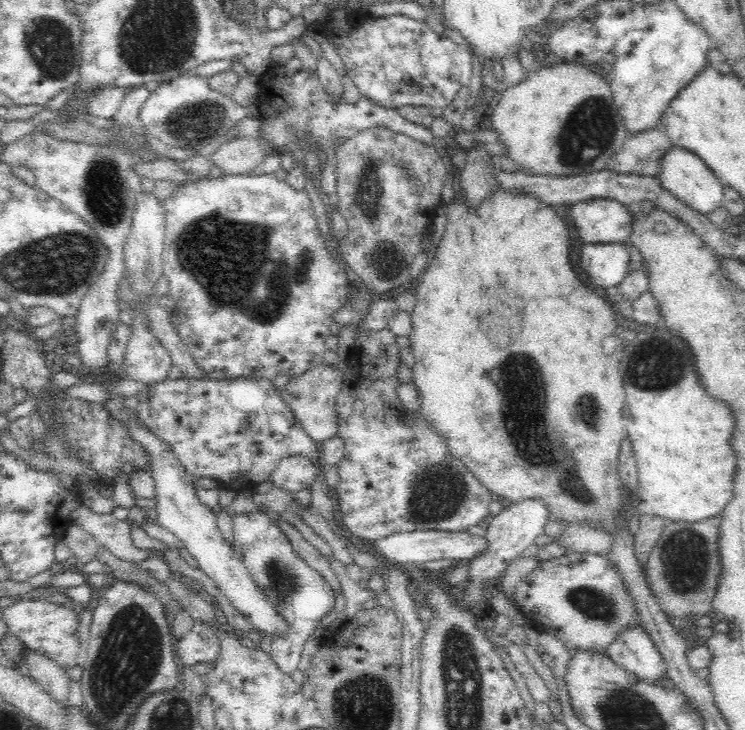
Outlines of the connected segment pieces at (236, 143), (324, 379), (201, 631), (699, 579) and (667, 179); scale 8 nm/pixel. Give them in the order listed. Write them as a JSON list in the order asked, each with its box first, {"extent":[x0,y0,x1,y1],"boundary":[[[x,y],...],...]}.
[{"extent":[208,137,270,175],"boundary":[[[244,137],[222,143],[208,157],[224,175],[238,175],[254,170],[270,153],[259,139]]]},{"extent":[280,363,345,444],"boundary":[[[322,363],[301,376],[290,378],[288,385],[280,392],[282,400],[289,406],[297,422],[318,444],[337,434],[336,400],[344,379],[345,372],[341,368]]]},{"extent":[175,622,220,666],"boundary":[[[195,622],[192,630],[175,639],[175,653],[186,666],[194,666],[198,662],[210,665],[218,658],[220,645],[212,627]]]},{"extent":[643,514,722,624],"boundary":[[[722,514],[698,523],[672,521],[663,526],[656,546],[650,552],[643,573],[656,602],[665,614],[679,624],[688,614],[708,614],[721,573],[717,540]]]},{"extent":[657,146,722,214],"boundary":[[[672,146],[660,160],[660,172],[657,177],[661,185],[678,200],[683,200],[690,208],[700,214],[710,214],[722,203],[722,188],[716,175],[696,153],[684,147]]]}]

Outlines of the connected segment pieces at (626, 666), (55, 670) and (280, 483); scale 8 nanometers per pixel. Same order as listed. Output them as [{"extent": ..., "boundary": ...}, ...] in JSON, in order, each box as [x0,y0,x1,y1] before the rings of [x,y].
[{"extent":[606,626,667,684],"boundary":[[[630,626],[622,632],[616,634],[616,640],[610,642],[610,646],[606,648],[607,655],[624,670],[632,672],[638,678],[647,680],[650,684],[654,684],[656,680],[666,681],[667,664],[664,662],[662,655],[649,637],[649,634],[642,626]]]},{"extent":[21,649,76,708],"boundary":[[[26,649],[21,653],[21,664],[29,668],[29,676],[48,693],[52,699],[60,703],[63,708],[76,708],[68,705],[71,681],[64,668],[58,663],[47,659],[36,651]]]},{"extent":[271,455,318,493],"boundary":[[[294,455],[277,462],[271,480],[274,487],[296,493],[304,488],[310,488],[318,473],[310,459]]]}]

